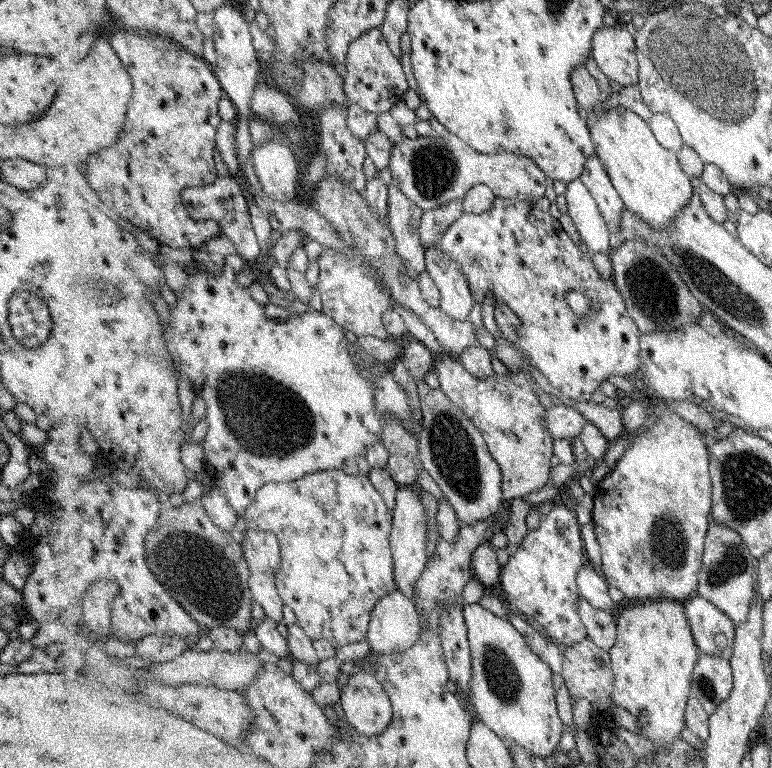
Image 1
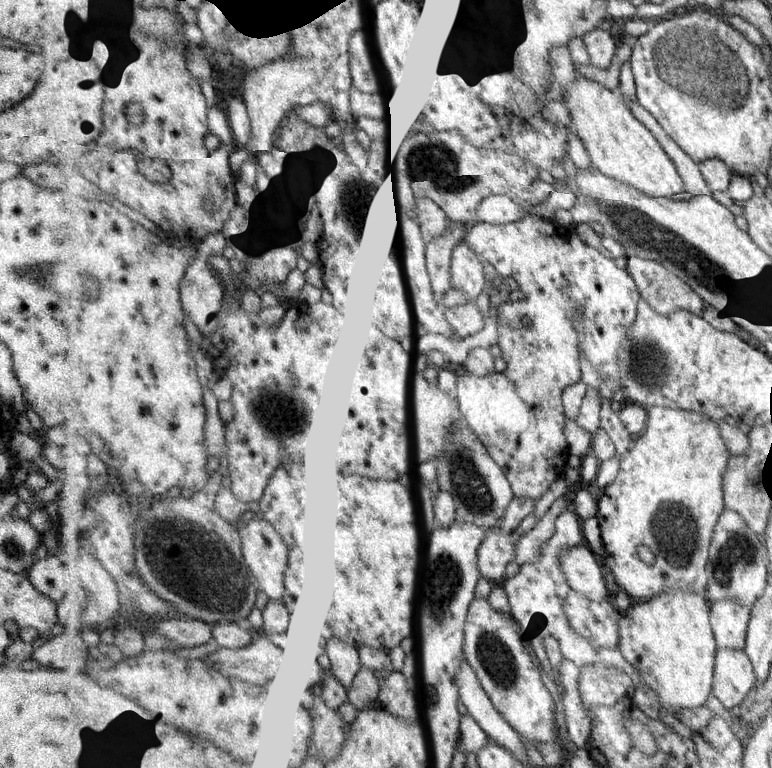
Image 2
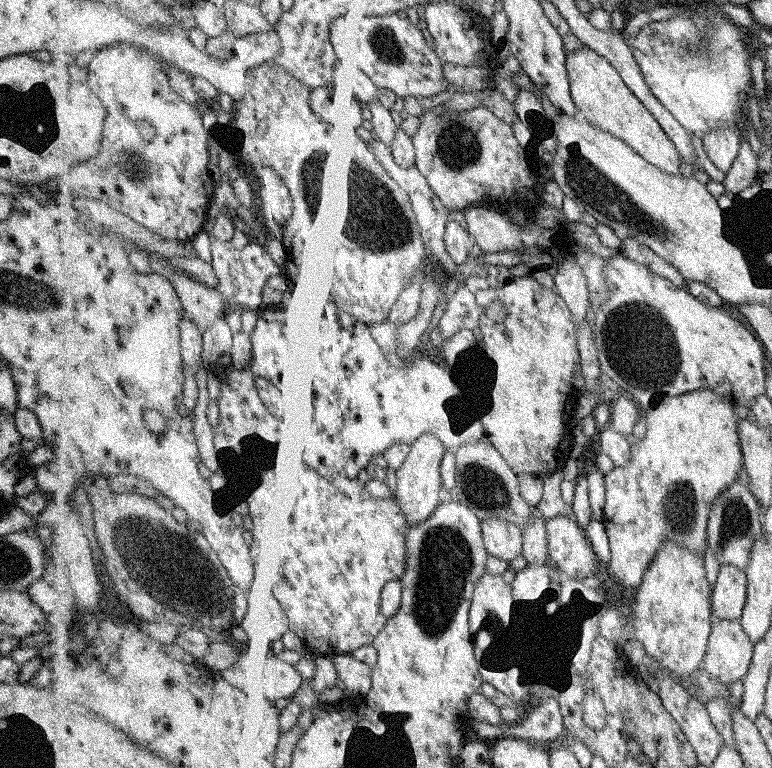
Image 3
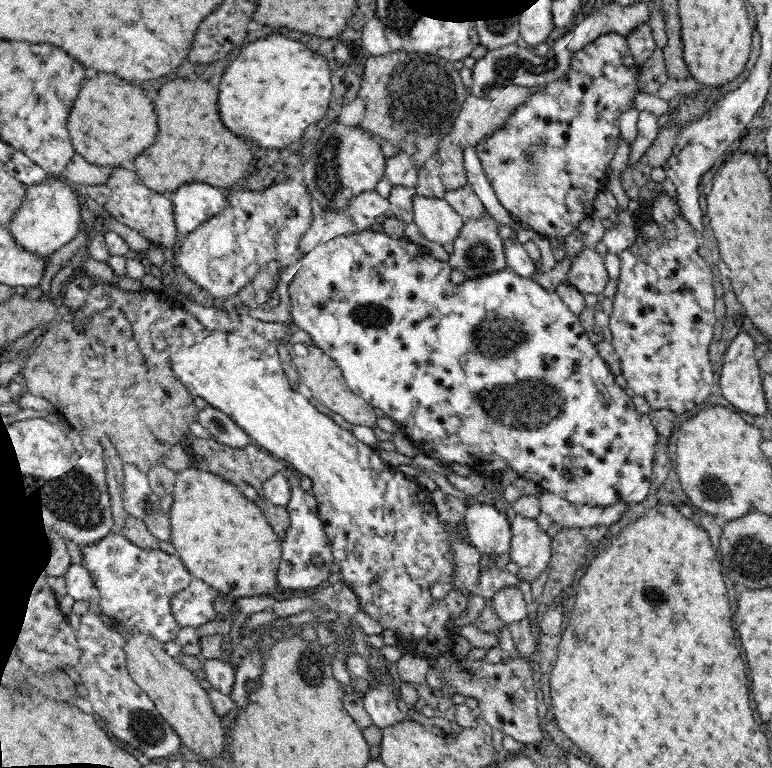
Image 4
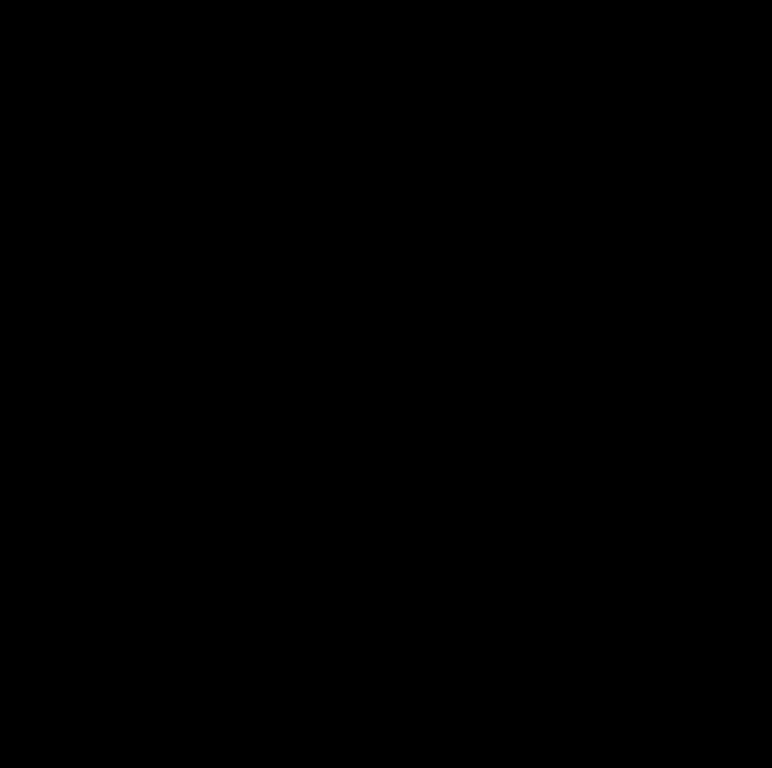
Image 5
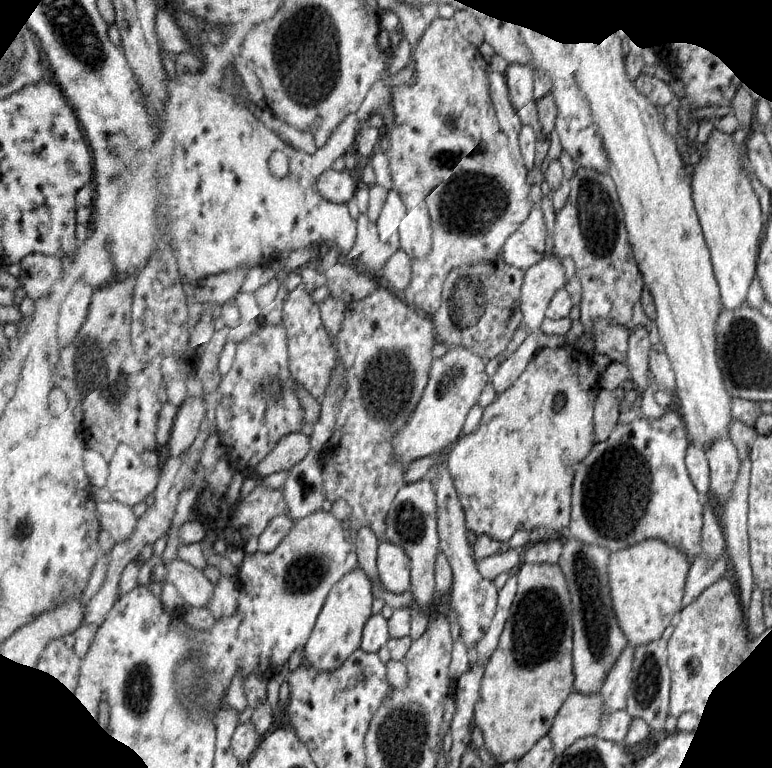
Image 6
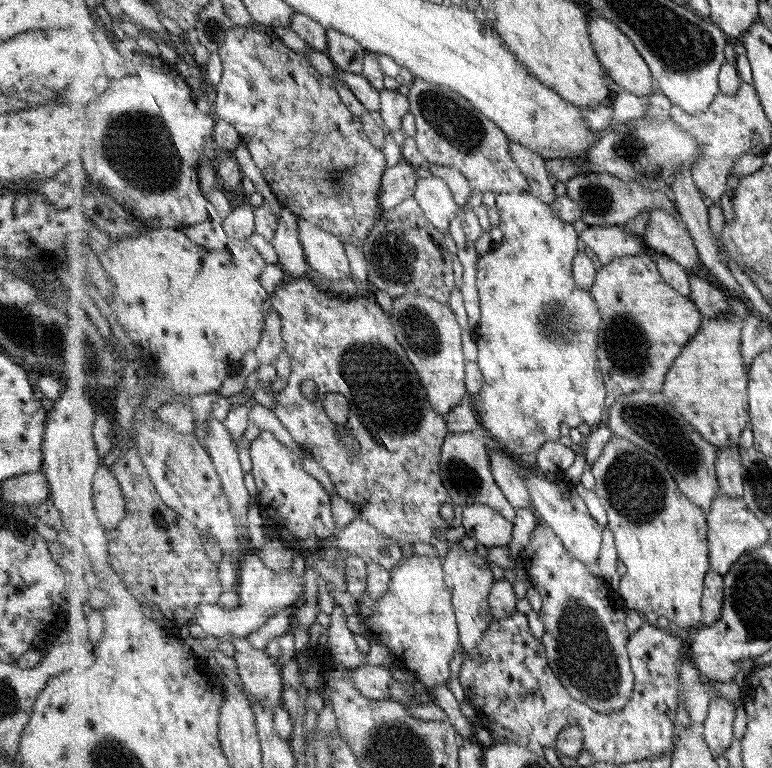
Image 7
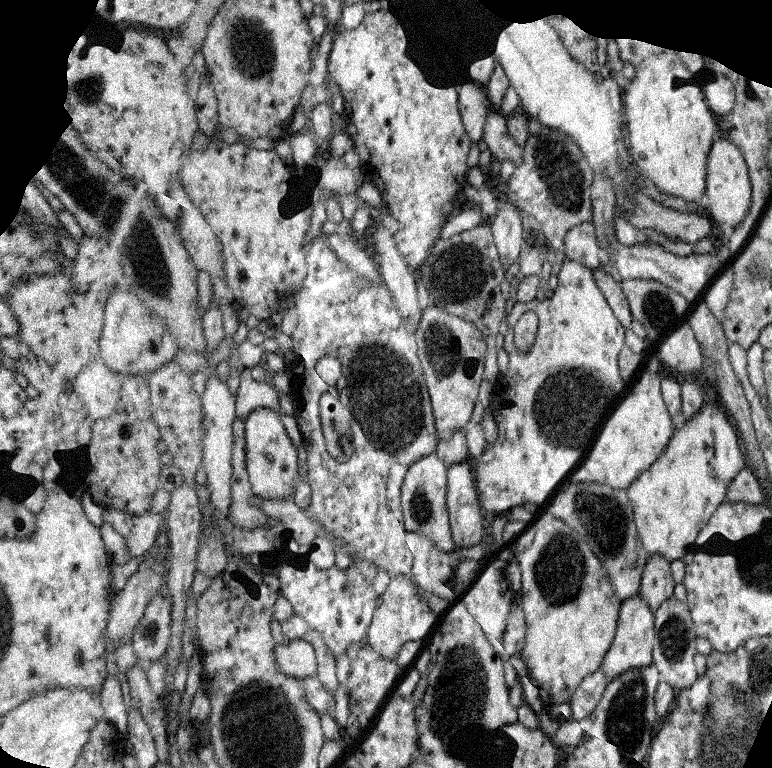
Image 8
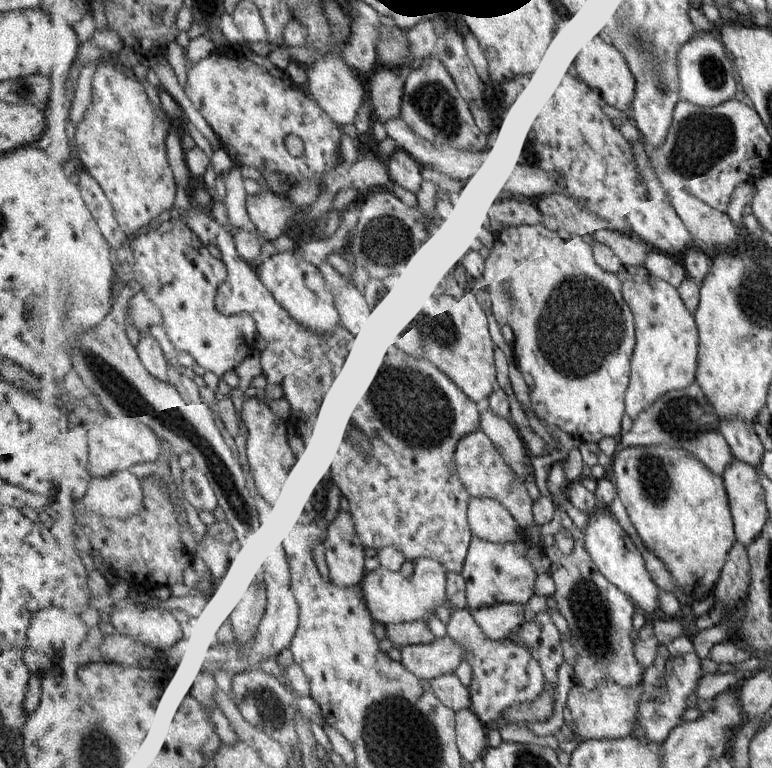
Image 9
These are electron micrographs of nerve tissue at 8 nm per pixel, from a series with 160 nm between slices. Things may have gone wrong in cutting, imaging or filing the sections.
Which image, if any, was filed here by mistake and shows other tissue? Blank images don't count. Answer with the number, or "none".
4

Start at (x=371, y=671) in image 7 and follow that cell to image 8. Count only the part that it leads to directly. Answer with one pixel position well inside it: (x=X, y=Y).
(x=299, y=660)

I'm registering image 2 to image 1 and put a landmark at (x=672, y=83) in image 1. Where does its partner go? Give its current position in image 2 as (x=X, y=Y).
(x=674, y=89)

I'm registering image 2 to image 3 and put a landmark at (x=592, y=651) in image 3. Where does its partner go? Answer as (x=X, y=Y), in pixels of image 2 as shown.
(x=595, y=664)

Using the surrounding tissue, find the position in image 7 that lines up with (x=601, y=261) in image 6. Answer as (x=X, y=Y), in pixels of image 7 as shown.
(x=484, y=161)

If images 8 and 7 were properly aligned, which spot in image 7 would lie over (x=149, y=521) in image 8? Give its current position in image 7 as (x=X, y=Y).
(x=212, y=609)

